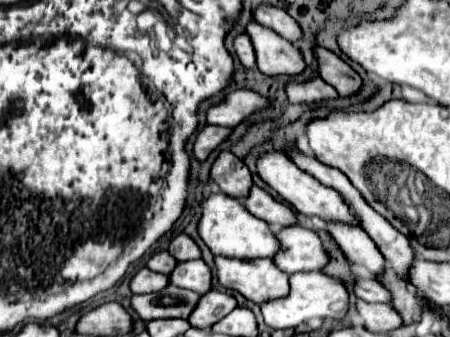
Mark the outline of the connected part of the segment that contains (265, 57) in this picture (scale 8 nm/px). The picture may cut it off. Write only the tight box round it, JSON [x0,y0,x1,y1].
[246,20,306,76]

